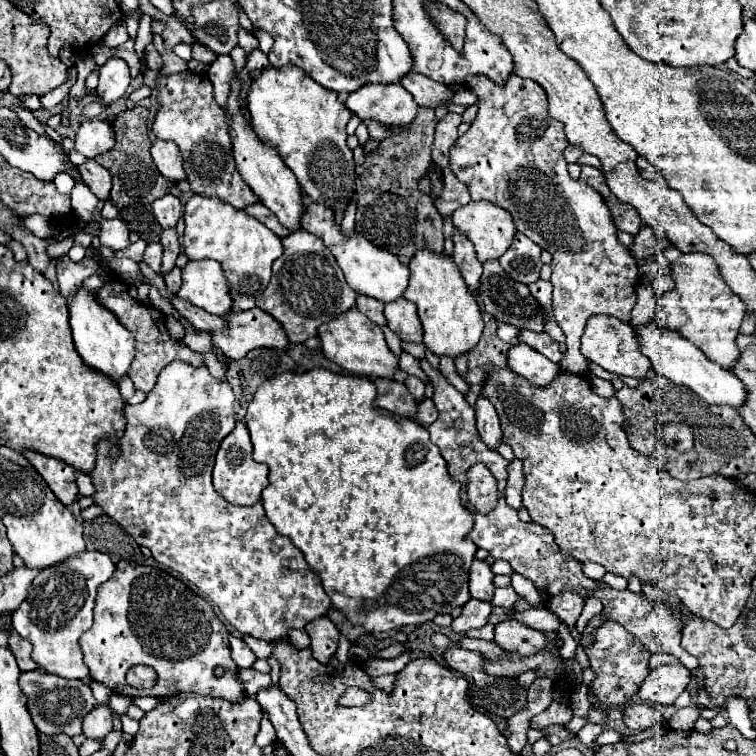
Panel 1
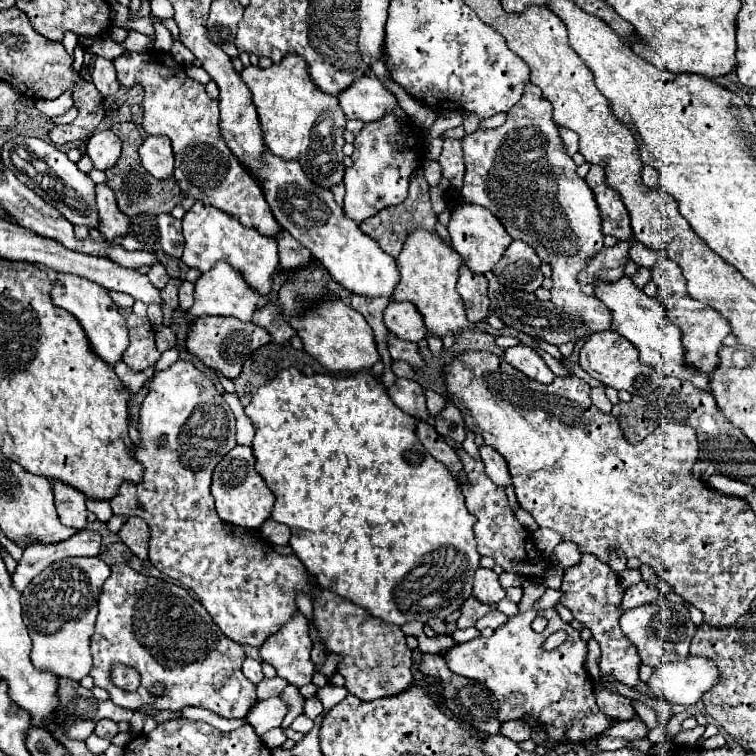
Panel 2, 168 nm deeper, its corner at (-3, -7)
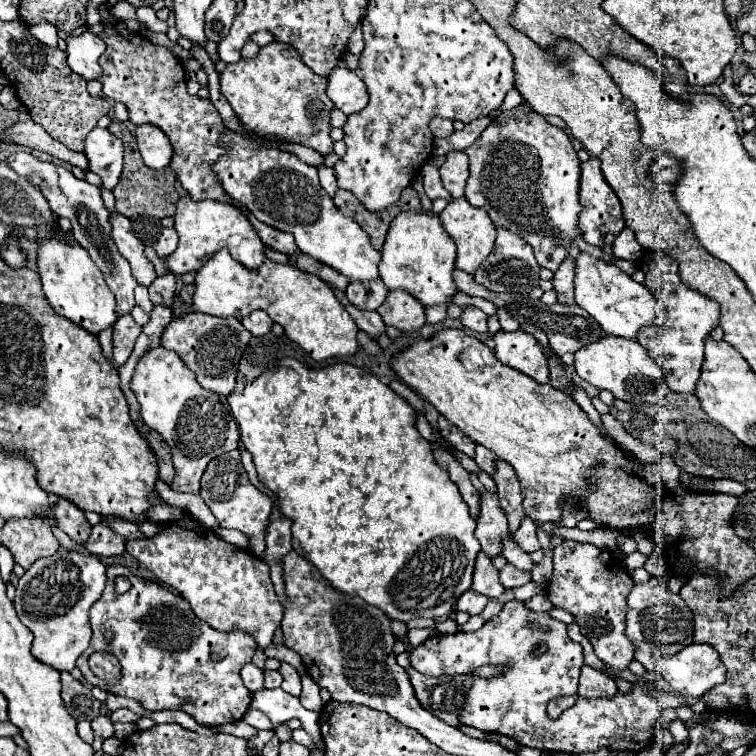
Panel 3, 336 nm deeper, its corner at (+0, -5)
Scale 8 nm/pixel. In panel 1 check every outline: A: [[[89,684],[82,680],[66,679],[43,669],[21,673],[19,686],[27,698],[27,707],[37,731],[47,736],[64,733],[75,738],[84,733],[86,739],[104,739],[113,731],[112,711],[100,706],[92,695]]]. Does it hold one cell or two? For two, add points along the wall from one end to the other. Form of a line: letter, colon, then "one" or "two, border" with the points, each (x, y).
A: two, border (98, 705), (82, 719), (81, 727), (83, 732)

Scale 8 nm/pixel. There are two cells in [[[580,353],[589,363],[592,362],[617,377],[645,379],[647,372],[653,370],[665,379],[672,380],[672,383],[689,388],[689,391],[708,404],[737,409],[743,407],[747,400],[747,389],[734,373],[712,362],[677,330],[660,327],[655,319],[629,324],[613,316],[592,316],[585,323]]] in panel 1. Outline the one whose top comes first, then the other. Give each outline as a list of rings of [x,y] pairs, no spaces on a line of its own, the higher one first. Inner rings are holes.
[[[596,315],[587,320],[581,337],[580,353],[589,363],[592,362],[617,377],[645,379],[647,372],[651,370],[650,359],[640,352],[637,345],[632,324],[621,322],[613,316]]]
[[[655,319],[632,324],[632,326],[636,332],[640,352],[650,359],[651,370],[662,375],[665,379],[672,380],[672,383],[689,388],[689,391],[705,400],[705,403],[734,409],[743,407],[747,400],[747,389],[744,384],[734,373],[725,370],[720,364],[712,362],[695,344],[686,340],[677,330],[660,327]]]

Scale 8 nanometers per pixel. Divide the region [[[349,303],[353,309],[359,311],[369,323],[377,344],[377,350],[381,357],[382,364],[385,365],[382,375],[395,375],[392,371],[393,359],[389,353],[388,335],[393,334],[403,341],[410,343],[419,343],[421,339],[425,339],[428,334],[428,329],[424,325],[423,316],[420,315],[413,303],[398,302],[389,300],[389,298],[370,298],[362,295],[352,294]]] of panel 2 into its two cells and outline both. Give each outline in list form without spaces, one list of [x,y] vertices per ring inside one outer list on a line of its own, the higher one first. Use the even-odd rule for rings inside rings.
[[[352,294],[349,303],[353,309],[359,311],[369,323],[377,344],[377,350],[381,357],[382,364],[385,365],[382,375],[395,375],[392,371],[393,359],[389,353],[388,335],[389,328],[384,323],[384,312],[390,303],[389,298],[370,298],[362,295]]]
[[[390,300],[384,312],[384,323],[390,334],[410,343],[419,343],[428,334],[423,316],[413,303]]]

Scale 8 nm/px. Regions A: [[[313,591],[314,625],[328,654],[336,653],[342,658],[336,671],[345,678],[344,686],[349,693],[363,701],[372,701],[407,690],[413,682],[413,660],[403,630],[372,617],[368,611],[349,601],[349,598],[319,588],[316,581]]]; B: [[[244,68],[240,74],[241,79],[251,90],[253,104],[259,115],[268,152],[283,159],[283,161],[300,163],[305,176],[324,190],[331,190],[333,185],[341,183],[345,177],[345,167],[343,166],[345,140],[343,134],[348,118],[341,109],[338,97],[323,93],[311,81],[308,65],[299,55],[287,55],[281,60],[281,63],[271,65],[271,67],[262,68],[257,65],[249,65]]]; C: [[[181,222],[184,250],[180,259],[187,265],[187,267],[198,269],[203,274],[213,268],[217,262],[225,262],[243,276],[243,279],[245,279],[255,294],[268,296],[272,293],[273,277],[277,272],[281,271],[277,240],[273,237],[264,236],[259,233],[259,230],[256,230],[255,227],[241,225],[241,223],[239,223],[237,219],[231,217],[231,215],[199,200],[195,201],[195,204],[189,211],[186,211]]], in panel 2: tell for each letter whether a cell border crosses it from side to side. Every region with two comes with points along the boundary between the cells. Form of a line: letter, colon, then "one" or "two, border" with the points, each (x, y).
A: one
B: one
C: one

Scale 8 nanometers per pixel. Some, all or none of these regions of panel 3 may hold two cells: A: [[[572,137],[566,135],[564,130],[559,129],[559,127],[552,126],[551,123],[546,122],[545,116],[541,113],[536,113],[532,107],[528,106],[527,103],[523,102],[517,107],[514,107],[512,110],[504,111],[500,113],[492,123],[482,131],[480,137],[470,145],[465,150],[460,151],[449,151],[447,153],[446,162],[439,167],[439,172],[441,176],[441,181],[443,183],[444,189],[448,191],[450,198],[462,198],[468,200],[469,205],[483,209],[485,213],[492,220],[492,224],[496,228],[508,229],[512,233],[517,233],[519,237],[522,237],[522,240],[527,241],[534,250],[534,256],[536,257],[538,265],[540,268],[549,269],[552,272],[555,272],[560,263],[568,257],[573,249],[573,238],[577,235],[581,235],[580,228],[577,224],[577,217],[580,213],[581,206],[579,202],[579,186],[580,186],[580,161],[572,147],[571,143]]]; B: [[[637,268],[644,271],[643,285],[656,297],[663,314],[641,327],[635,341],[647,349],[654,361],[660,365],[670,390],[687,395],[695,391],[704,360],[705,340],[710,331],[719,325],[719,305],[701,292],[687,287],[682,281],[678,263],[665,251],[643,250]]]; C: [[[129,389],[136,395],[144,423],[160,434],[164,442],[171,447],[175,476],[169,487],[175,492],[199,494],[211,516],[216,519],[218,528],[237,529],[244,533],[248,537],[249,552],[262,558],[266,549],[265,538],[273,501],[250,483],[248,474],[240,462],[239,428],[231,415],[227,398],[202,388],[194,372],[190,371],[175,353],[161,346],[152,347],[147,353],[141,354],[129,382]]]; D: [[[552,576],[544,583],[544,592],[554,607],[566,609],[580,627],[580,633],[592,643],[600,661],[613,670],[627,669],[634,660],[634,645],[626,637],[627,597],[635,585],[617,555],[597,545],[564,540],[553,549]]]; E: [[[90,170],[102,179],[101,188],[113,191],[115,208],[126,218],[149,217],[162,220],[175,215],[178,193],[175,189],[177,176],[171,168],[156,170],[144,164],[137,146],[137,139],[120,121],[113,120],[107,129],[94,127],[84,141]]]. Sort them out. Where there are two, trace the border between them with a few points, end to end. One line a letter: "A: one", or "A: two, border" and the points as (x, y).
A: two, border (465, 150), (469, 173), (464, 188), (465, 196)
B: one
C: two, border (237, 448), (216, 456), (205, 467), (199, 480), (199, 493)
D: one
E: two, border (107, 129), (119, 138), (124, 150), (122, 171), (113, 190)

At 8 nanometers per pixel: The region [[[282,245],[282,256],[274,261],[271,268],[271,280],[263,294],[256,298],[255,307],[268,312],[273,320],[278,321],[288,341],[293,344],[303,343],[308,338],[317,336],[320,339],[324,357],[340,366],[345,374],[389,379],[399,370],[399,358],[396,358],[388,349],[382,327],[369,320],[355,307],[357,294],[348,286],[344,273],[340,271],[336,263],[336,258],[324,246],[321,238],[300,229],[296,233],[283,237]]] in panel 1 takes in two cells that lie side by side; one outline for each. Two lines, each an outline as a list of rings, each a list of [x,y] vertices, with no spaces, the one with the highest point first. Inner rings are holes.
[[[302,229],[283,237],[283,253],[273,263],[271,280],[255,307],[268,312],[280,323],[288,341],[303,343],[317,336],[319,326],[331,322],[337,315],[355,307],[356,292],[348,286],[336,258],[318,236]]]
[[[356,307],[337,315],[331,322],[319,326],[317,337],[320,339],[324,357],[340,366],[345,374],[389,379],[399,370],[399,358],[388,349],[382,327],[369,320]]]

